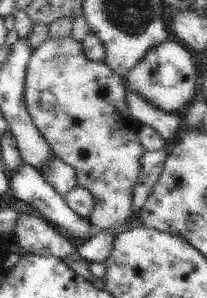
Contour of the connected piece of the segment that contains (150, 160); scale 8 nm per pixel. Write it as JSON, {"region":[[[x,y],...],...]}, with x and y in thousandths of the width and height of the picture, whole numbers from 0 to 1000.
{"region":[[[797,500],[696,510],[676,530],[686,567],[667,584],[667,621],[647,624],[647,664],[638,711],[667,721],[676,698],[705,678],[734,628],[758,611],[807,534]]]}

